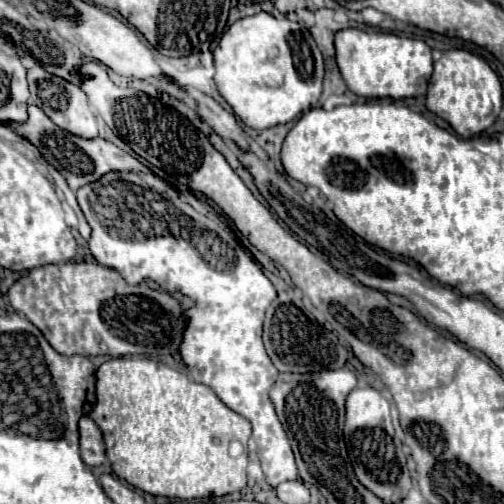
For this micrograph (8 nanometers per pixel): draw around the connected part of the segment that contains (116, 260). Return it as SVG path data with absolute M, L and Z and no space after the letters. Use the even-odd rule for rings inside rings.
M133 171L105 173L105 177L93 185L77 189L77 201L93 229L89 249L101 265L119 271L129 285L153 279L161 289L169 293L181 291L195 301L194 307L185 309L187 327L179 349L191 379L211 387L229 409L251 421L257 455L265 481L271 487L297 479L297 465L289 437L269 399L277 369L261 339L265 311L277 297L277 291L255 259L239 245L233 231L229 227L223 229L209 217L197 213L199 227L193 229L193 237L197 237L199 245L197 251L191 239L183 239L181 235L181 213L193 209L181 201L169 201L155 193L139 173Z

